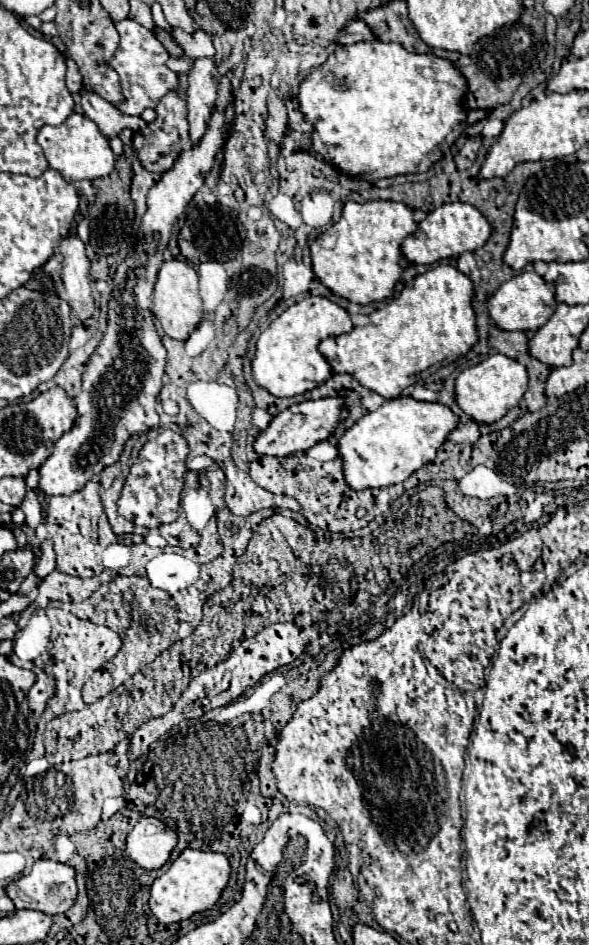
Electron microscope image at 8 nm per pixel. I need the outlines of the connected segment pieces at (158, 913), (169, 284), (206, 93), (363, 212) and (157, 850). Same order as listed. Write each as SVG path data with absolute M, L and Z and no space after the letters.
M186 848L170 864L170 868L160 878L154 880L150 908L154 916L164 924L188 920L192 914L212 908L218 902L222 890L228 886L228 880L230 880L230 862L222 852L202 852Z
M168 260L160 266L156 286L154 286L154 298L152 298L152 314L160 320L164 332L170 338L176 338L182 342L204 320L204 306L198 294L198 274L188 262Z
M198 58L188 76L188 124L190 140L194 144L202 140L216 104L216 84L212 80L214 68L210 58Z
M368 200L364 204L358 202L346 202L342 210L342 218L334 222L324 234L320 234L314 244L310 246L312 250L312 264L316 278L328 286L334 294L348 298L350 302L356 304L370 304L370 302L380 302L386 300L394 294L394 286L402 276L402 240L410 234L414 234L418 224L414 222L414 212L402 202L390 202L390 200Z
M142 818L126 838L126 852L138 866L156 870L164 866L178 842L172 828L156 818Z

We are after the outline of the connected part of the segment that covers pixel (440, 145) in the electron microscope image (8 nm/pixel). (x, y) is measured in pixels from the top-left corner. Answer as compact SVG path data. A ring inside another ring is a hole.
M358 42L352 46L338 46L328 60L318 66L300 84L300 110L312 122L312 150L326 158L328 164L348 176L362 176L364 180L380 180L398 174L426 172L438 162L466 128L466 78L454 62L430 54L412 54L396 42Z

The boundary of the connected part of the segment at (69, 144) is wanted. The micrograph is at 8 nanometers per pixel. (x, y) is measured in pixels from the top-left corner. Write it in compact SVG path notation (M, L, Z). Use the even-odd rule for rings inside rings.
M74 112L58 126L44 126L38 132L38 144L42 146L50 168L58 170L68 182L76 182L84 178L96 180L96 178L108 176L114 168L114 152L108 140L100 134L98 126L84 114Z

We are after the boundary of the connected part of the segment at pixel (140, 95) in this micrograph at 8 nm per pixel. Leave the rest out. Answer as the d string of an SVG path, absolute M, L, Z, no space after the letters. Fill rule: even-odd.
M126 18L122 22L116 24L116 30L120 34L120 46L118 52L112 58L112 66L120 76L120 84L122 84L122 94L124 94L124 102L118 104L118 108L124 114L130 116L140 116L146 108L156 108L156 104L170 92L178 88L178 74L168 70L164 64L170 58L166 48L160 44L160 40L154 36L154 32L146 30L144 26L140 26L138 22Z

